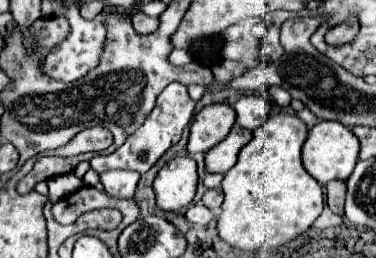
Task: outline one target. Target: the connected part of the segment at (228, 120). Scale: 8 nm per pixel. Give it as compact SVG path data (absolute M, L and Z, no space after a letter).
M209 104L205 106L191 124L191 136L187 142L187 152L207 152L211 146L219 144L235 124L235 110L229 104Z

